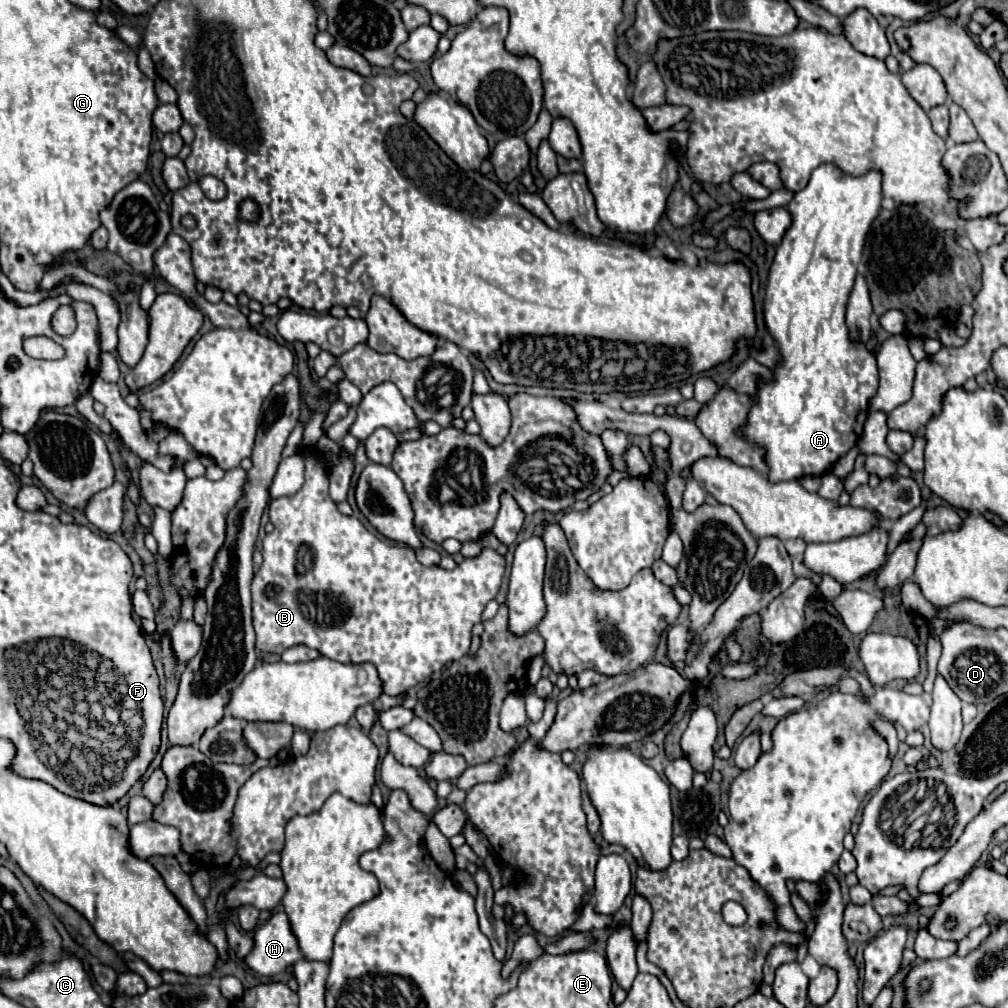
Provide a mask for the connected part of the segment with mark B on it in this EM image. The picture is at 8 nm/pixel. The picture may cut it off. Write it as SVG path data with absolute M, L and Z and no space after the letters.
M306 452L306 456L308 456L308 460L306 460L306 482L300 488L300 492L294 494L294 496L276 498L276 500L270 502L270 522L274 524L274 532L270 536L266 536L266 542L262 546L264 562L256 570L254 580L250 584L250 590L252 590L252 622L254 622L254 632L256 632L256 650L260 650L260 652L284 652L286 648L304 644L308 648L316 648L324 656L328 656L336 662L342 662L342 664L364 664L364 662L368 662L368 664L376 666L378 676L382 680L384 694L400 696L400 694L408 692L410 688L414 688L416 684L420 684L422 680L426 680L432 672L440 670L444 664L448 664L452 660L458 660L460 656L468 654L470 642L472 642L472 626L476 622L480 622L484 606L498 594L500 582L502 582L502 576L504 576L504 568L506 568L506 560L496 550L482 548L482 552L476 558L466 558L454 570L444 570L440 566L422 566L416 560L414 550L410 546L386 544L386 542L378 540L372 532L368 532L366 526L356 516L344 516L342 512L338 512L336 504L328 496L328 470L326 470L326 464L324 464L322 456L320 454L310 454L310 452Z

